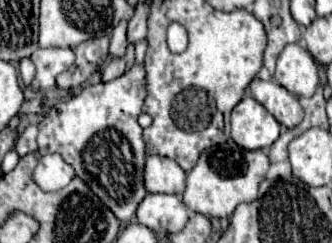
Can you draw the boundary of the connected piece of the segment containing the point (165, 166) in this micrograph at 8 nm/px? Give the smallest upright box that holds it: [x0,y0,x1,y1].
[143,156,185,194]

